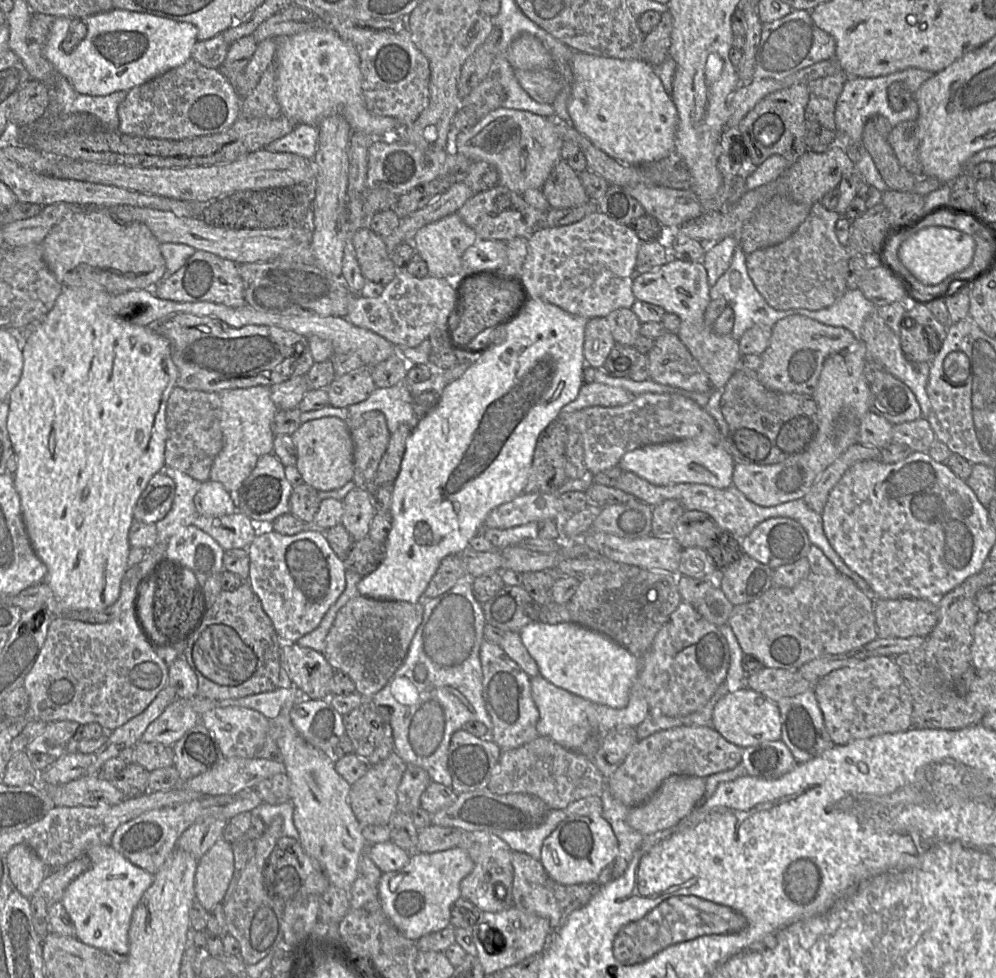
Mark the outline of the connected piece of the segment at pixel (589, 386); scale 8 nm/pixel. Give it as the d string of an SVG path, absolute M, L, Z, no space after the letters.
M592 382L584 383L578 396L566 404L562 413L572 413L593 406L617 407L630 403L636 395L619 387Z

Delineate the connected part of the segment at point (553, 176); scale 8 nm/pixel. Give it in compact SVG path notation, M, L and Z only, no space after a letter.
M560 159L542 187L551 208L573 208L588 203L587 194L579 174Z

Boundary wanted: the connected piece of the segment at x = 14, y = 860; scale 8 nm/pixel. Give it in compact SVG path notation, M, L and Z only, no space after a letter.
M26 844L15 845L7 854L9 876L17 890L31 898L48 874L48 866Z

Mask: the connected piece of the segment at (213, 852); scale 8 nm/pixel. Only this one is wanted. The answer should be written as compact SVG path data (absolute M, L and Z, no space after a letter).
M219 839L198 861L195 895L207 912L222 903L234 872L231 844Z

